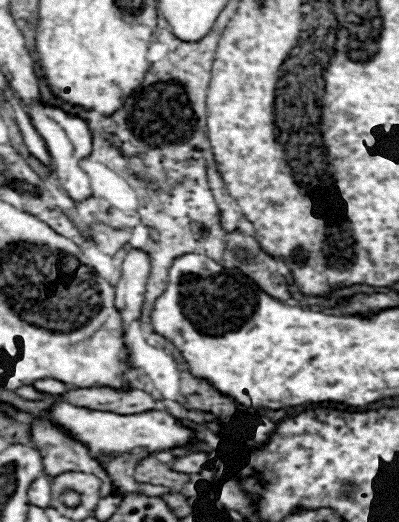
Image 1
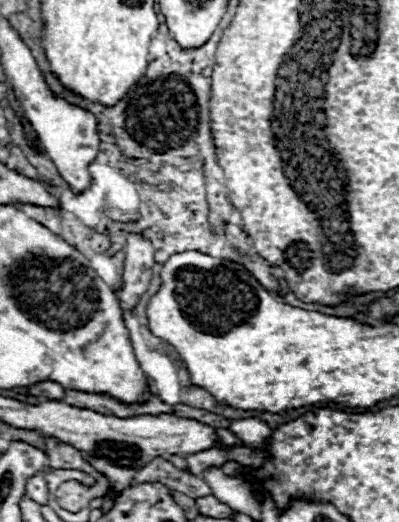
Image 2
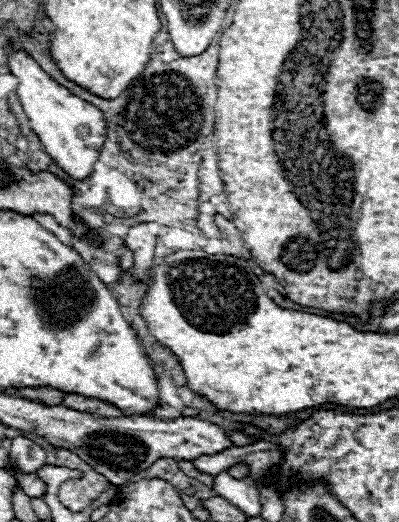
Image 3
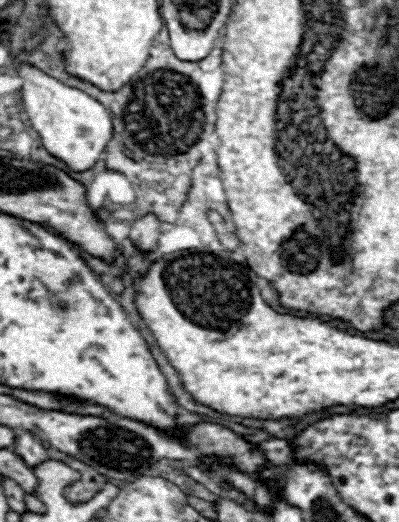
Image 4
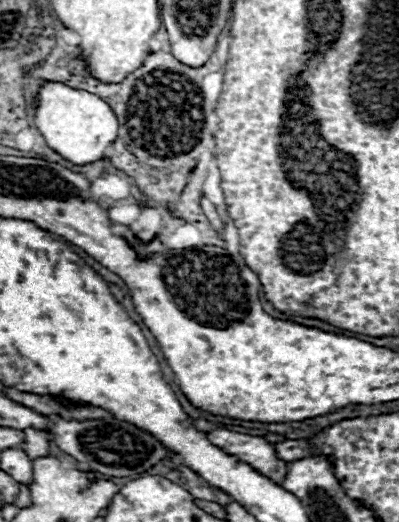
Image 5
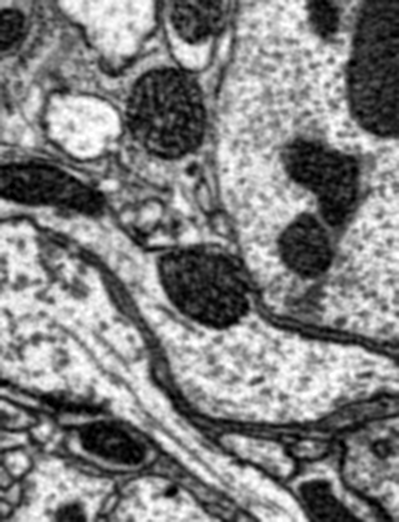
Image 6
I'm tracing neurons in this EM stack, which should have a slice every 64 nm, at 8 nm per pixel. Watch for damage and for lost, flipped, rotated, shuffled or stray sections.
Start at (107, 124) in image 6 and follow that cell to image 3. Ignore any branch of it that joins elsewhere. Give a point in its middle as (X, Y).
(73, 132)

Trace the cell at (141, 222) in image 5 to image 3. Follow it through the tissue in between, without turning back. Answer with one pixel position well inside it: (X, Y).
(143, 244)

